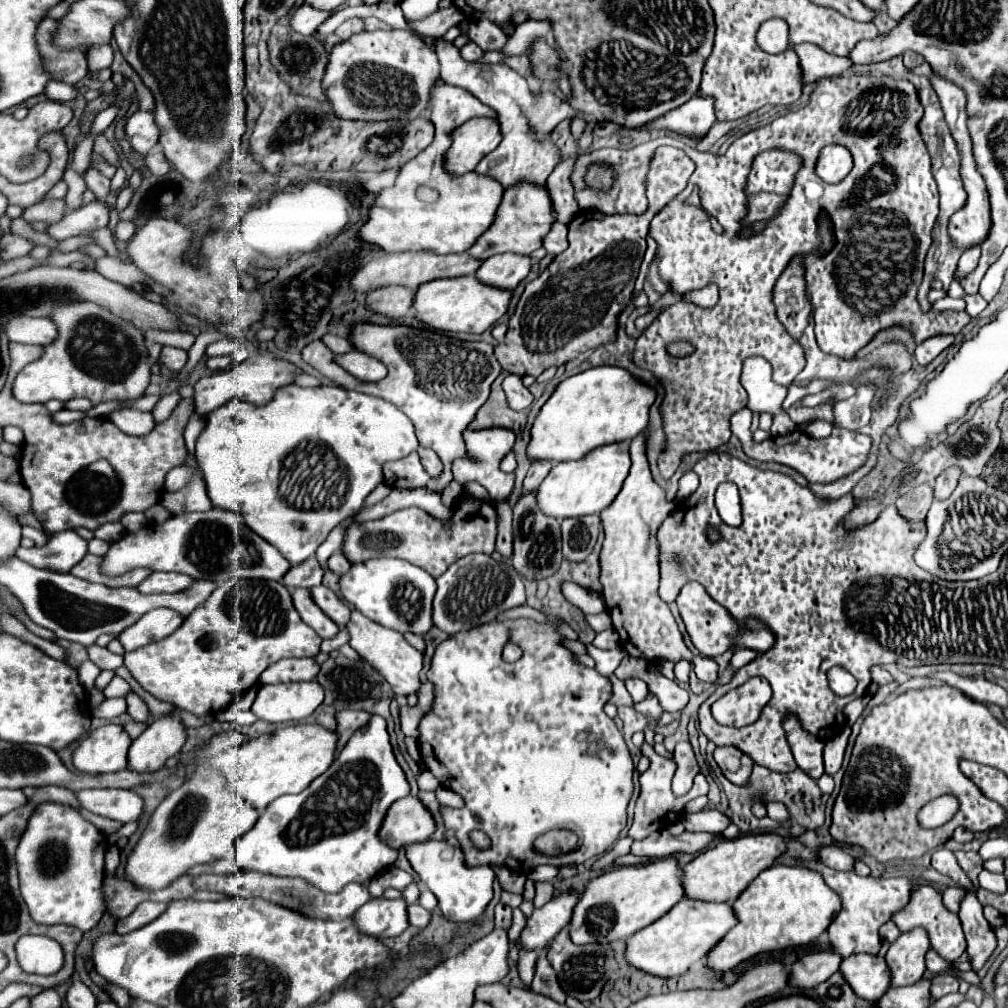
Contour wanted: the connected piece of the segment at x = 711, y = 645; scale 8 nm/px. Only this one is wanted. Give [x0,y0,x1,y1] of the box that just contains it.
[677,581,775,657]

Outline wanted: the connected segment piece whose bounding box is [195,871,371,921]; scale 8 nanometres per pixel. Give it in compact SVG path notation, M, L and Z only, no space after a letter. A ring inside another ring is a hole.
M237 871L235 875L199 875L199 877L195 877L195 887L197 889L207 889L207 891L229 893L229 895L235 895L235 897L263 897L267 901L275 901L275 903L279 903L279 905L283 905L287 909L305 913L309 917L333 919L333 921L341 921L341 919L353 917L355 911L371 899L367 887L359 885L359 883L351 883L343 891L331 895L331 893L319 891L317 887L309 885L303 879L267 877L267 875L261 875L261 873L253 873L253 871Z

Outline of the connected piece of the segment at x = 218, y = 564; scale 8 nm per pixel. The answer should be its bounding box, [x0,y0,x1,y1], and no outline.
[103,507,291,583]

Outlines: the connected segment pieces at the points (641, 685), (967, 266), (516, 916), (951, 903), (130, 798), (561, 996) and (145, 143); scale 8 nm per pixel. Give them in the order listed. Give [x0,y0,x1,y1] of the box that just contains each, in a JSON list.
[[625,679,649,703],[953,247,981,283],[509,907,527,941],[943,887,963,913],[75,789,143,823],[531,953,565,1003],[125,109,159,155]]

